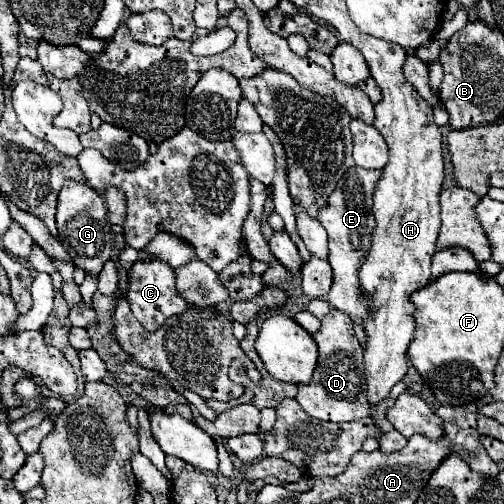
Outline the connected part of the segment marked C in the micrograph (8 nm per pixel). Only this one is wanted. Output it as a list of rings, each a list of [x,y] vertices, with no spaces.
[[[138,260],[134,264],[134,268],[130,270],[130,290],[128,290],[128,304],[136,316],[136,320],[148,330],[148,332],[156,332],[166,318],[170,316],[178,316],[182,312],[186,312],[188,308],[192,308],[190,304],[186,304],[186,300],[182,300],[176,294],[176,278],[174,278],[174,268],[170,268],[166,262],[160,260]]]

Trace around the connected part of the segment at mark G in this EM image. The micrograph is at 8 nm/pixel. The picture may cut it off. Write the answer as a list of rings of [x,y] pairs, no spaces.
[[[68,180],[58,194],[58,210],[56,210],[56,224],[58,224],[58,240],[64,244],[64,250],[72,256],[74,266],[82,268],[90,276],[98,276],[104,262],[110,260],[112,252],[112,226],[108,226],[108,212],[104,200],[90,184],[80,184]]]

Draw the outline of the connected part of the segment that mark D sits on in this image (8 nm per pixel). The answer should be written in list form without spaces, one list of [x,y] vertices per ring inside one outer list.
[[[330,310],[322,318],[322,326],[312,334],[318,344],[318,366],[314,370],[310,384],[298,384],[298,404],[306,414],[318,420],[328,422],[350,422],[370,416],[370,406],[366,400],[366,378],[364,378],[364,362],[362,362],[362,346],[354,334],[352,320],[338,312]]]

